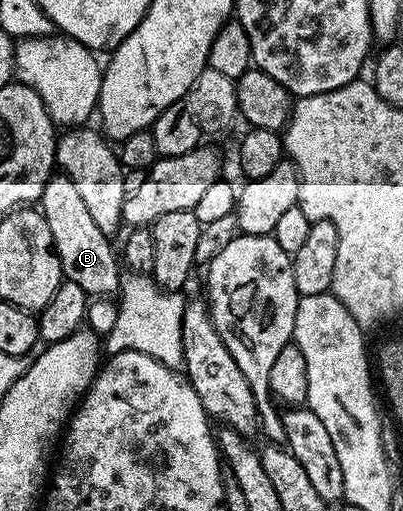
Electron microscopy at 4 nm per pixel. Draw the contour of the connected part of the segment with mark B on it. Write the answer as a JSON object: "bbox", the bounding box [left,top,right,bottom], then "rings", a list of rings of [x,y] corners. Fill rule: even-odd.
{"bbox":[39,174,121,297],"rings":[[[54,174],[43,186],[39,210],[45,215],[47,226],[51,226],[53,247],[60,258],[62,277],[76,282],[90,296],[106,297],[116,295],[121,286],[121,264],[112,248],[110,237],[105,236],[87,210],[78,187],[64,174]]]}

